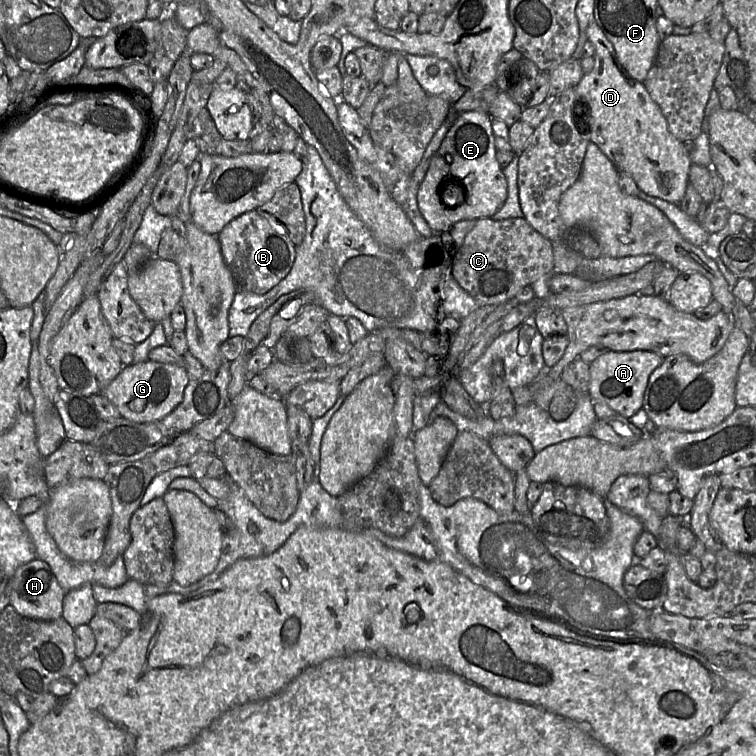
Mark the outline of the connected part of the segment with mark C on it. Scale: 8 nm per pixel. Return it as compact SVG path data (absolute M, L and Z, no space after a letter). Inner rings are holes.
M524 217L476 220L463 245L452 258L452 276L479 306L512 300L525 286L545 275L553 275L553 244L538 233Z

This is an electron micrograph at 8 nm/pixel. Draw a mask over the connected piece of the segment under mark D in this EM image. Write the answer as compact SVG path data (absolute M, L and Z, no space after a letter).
M596 22L588 26L587 38L595 46L595 63L591 72L575 86L575 116L580 118L587 131L590 130L590 142L597 145L617 170L631 176L640 191L679 205L692 166L685 143L669 131L660 107L644 84L633 79L621 65L613 45Z

